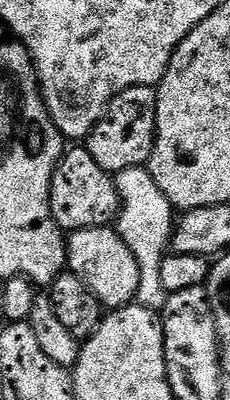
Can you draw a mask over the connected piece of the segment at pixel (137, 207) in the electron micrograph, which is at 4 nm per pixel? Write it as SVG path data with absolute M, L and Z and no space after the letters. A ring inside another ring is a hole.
M147 167L131 168L115 173L116 188L120 191L120 214L114 221L114 227L120 233L122 242L130 246L130 254L138 262L140 285L136 300L144 308L163 309L169 294L162 286L162 262L170 252L172 230L174 227L174 209L172 203L158 190L158 182L148 173Z

